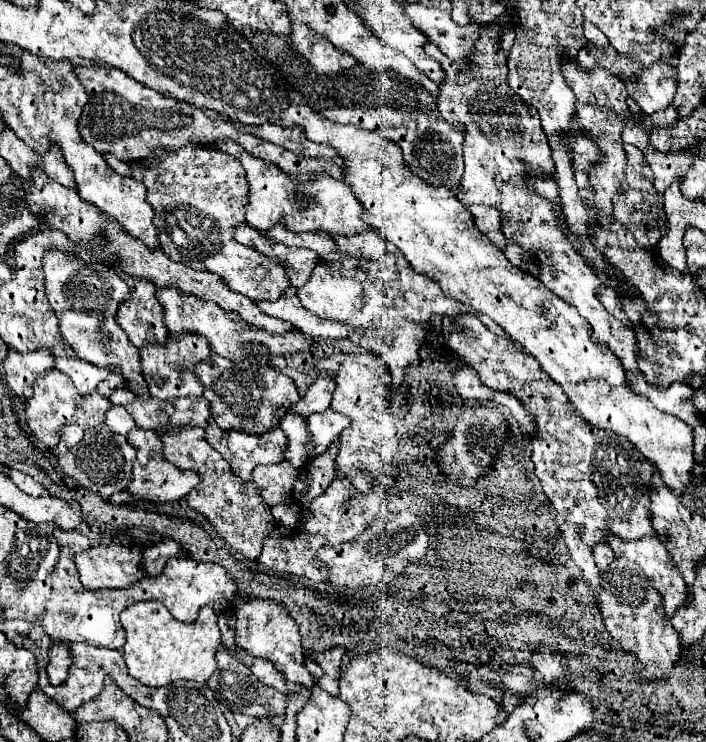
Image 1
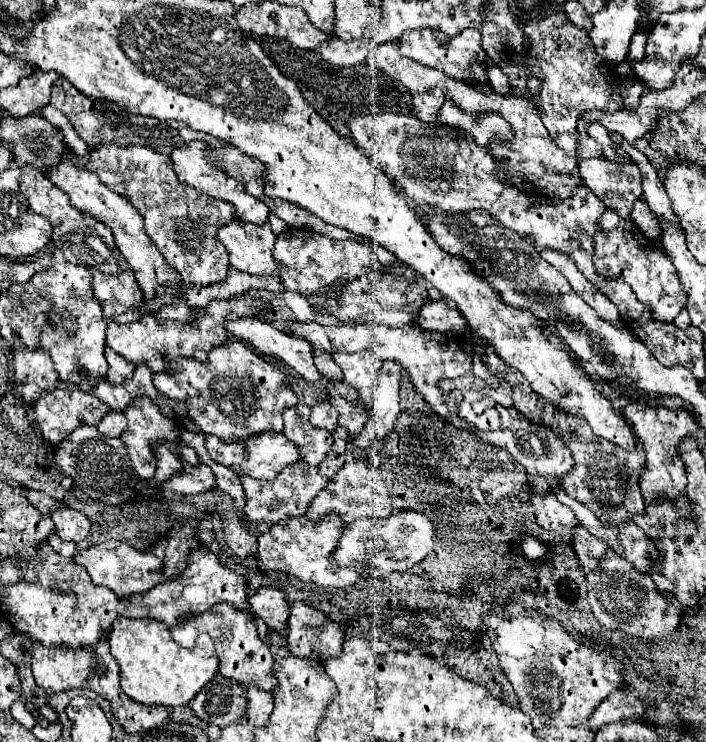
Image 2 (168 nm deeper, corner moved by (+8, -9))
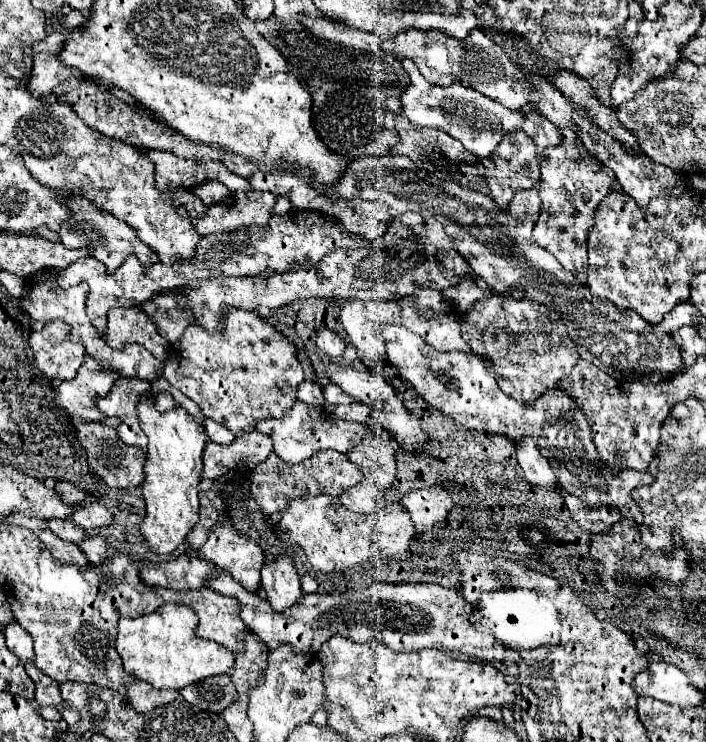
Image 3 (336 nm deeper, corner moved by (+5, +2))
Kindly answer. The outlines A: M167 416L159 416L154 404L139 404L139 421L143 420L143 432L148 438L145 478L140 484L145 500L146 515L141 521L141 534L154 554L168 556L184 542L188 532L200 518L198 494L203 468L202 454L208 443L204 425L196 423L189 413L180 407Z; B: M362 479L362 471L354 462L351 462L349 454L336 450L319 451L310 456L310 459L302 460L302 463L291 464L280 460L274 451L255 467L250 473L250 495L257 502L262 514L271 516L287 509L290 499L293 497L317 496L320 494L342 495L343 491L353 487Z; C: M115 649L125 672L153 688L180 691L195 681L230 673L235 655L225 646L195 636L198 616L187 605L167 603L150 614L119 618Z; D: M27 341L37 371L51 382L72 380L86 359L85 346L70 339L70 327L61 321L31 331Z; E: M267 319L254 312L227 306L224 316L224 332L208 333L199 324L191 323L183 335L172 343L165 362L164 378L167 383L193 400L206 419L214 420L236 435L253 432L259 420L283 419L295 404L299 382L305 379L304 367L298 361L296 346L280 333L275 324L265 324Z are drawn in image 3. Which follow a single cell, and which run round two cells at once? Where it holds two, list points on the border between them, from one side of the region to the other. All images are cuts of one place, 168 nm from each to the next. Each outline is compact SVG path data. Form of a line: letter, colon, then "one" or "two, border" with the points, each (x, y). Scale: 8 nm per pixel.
A: one
B: one
C: one
D: one
E: one

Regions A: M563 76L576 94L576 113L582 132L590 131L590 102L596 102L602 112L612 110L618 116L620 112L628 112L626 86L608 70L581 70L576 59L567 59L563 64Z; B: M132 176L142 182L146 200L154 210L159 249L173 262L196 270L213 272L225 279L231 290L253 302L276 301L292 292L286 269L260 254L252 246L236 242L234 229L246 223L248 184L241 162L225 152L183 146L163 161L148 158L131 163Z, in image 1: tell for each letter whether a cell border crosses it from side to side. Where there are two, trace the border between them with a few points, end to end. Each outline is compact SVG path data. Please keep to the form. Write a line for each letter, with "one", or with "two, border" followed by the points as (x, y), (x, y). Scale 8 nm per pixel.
A: one
B: one

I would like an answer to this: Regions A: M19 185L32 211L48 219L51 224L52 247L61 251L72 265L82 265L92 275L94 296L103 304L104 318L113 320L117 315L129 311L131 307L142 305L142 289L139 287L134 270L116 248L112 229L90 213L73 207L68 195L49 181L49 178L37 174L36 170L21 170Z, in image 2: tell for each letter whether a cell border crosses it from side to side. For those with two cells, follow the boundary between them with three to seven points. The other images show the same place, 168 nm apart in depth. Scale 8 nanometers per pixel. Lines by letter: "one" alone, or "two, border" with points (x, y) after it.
A: one

